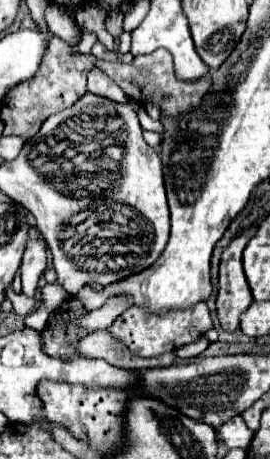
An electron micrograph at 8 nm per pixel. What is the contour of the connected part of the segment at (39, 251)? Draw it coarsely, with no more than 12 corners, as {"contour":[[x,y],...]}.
{"contour":[[29,237],[21,263],[23,295],[33,297],[45,271],[45,241]]}

